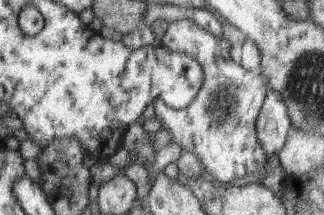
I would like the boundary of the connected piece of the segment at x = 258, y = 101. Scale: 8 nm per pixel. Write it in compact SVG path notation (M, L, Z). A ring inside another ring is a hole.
M178 19L169 23L159 45L167 48L170 52L183 52L190 55L198 61L205 74L203 85L187 108L180 105L169 105L166 97L160 97L153 102L154 117L161 122L161 128L170 133L171 143L180 145L183 151L191 151L197 155L201 159L208 177L215 177L222 183L230 182L235 177L245 177L252 171L263 170L268 157L260 144L256 123L270 88L267 79L261 75L261 71L259 75L255 75L256 73L245 69L241 63L234 62L229 54L231 53L231 43L225 38L217 39L192 19Z

